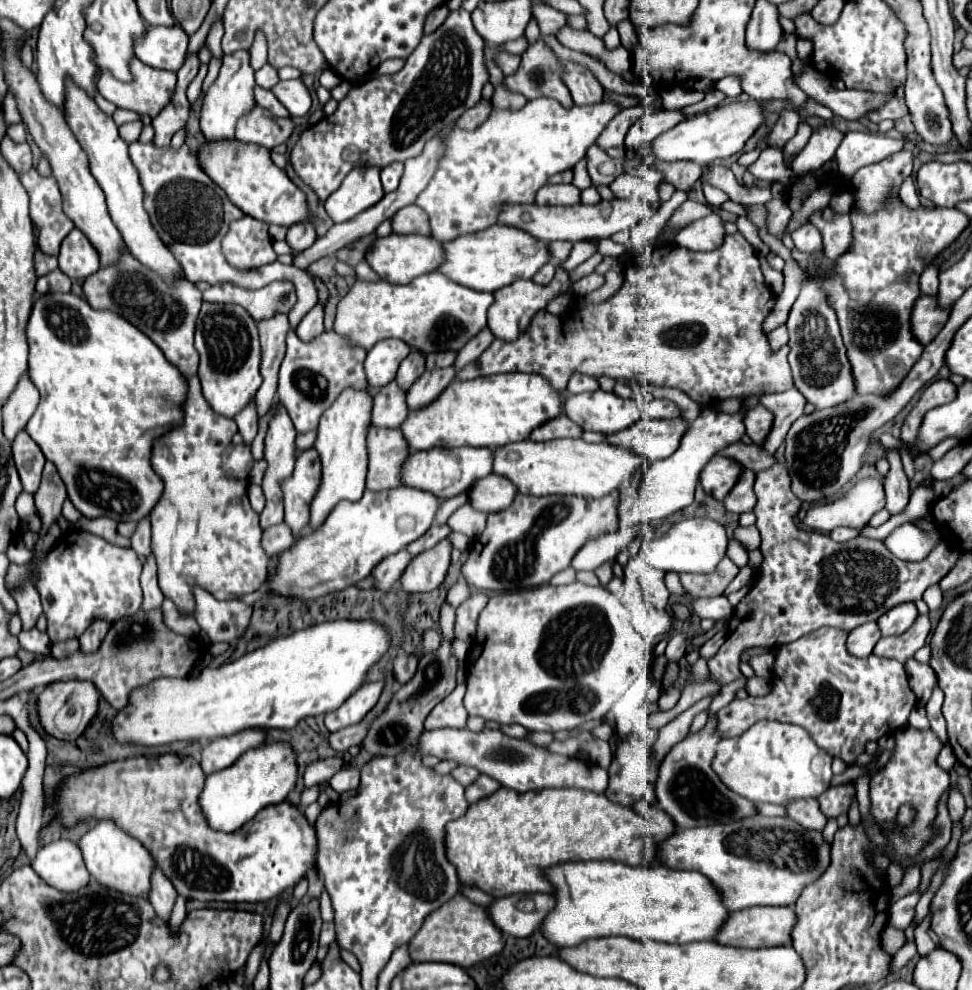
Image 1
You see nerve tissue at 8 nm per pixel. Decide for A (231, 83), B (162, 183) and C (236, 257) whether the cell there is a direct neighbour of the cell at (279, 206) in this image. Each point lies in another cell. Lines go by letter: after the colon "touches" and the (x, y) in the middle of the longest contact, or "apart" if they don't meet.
A: touches (220, 140)
B: touches (217, 185)
C: touches (257, 219)

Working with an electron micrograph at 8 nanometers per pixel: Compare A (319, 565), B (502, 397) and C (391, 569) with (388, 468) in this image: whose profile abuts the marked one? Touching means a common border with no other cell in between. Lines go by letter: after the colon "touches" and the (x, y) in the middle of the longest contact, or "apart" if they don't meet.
A: touches (383, 490)
B: touches (405, 439)
C: apart

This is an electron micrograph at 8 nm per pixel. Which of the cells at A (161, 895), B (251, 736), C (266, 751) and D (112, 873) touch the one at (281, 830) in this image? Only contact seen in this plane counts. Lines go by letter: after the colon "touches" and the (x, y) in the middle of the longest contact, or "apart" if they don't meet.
A: touches (167, 877)
B: touches (201, 768)
C: touches (238, 828)
D: touches (130, 835)

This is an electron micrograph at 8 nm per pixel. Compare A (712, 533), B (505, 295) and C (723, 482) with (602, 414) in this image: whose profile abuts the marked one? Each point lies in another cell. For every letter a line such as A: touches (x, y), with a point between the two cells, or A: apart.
A: apart
B: apart
C: apart

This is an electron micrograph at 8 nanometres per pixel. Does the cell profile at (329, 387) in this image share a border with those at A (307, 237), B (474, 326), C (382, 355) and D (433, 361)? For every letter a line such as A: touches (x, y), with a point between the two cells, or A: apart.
A: apart
B: touches (349, 339)
C: touches (364, 370)
D: apart

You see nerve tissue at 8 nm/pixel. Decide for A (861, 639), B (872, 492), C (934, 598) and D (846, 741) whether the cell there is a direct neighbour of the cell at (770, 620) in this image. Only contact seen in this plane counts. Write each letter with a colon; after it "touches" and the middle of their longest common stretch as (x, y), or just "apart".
A: touches (863, 624)
B: touches (815, 530)
C: touches (928, 588)
D: touches (813, 631)

